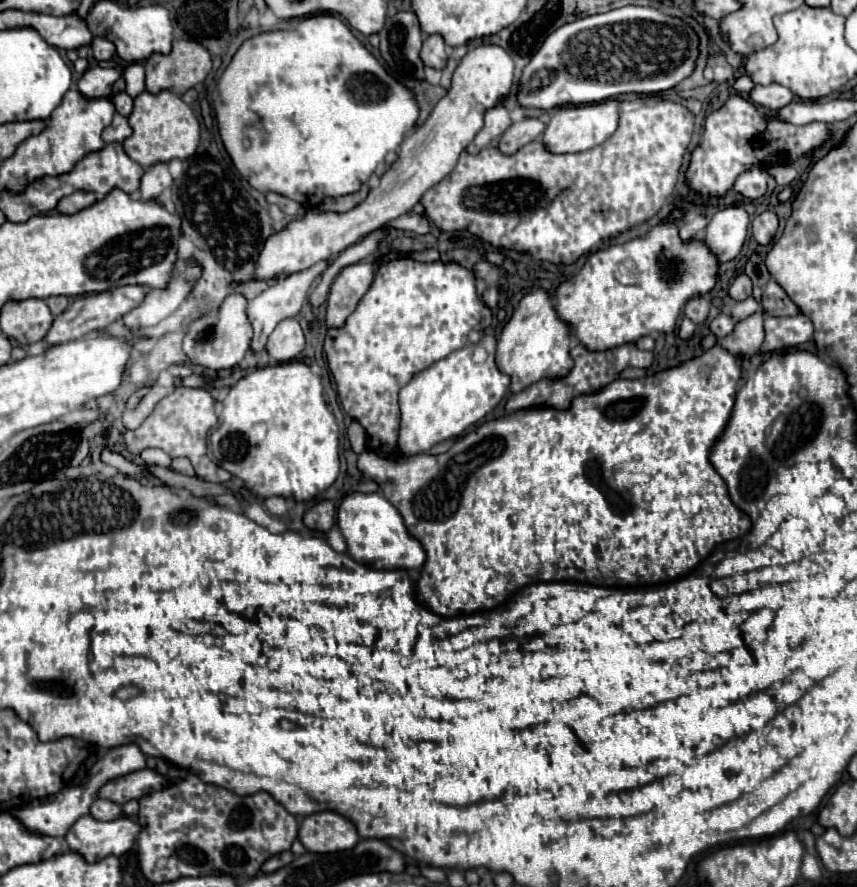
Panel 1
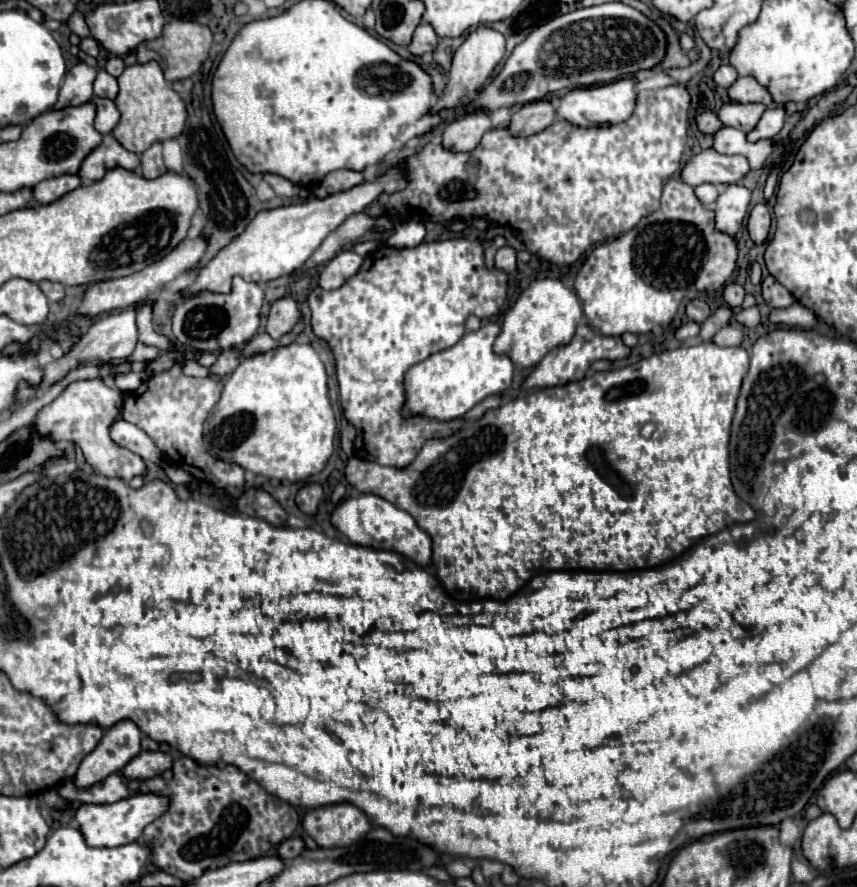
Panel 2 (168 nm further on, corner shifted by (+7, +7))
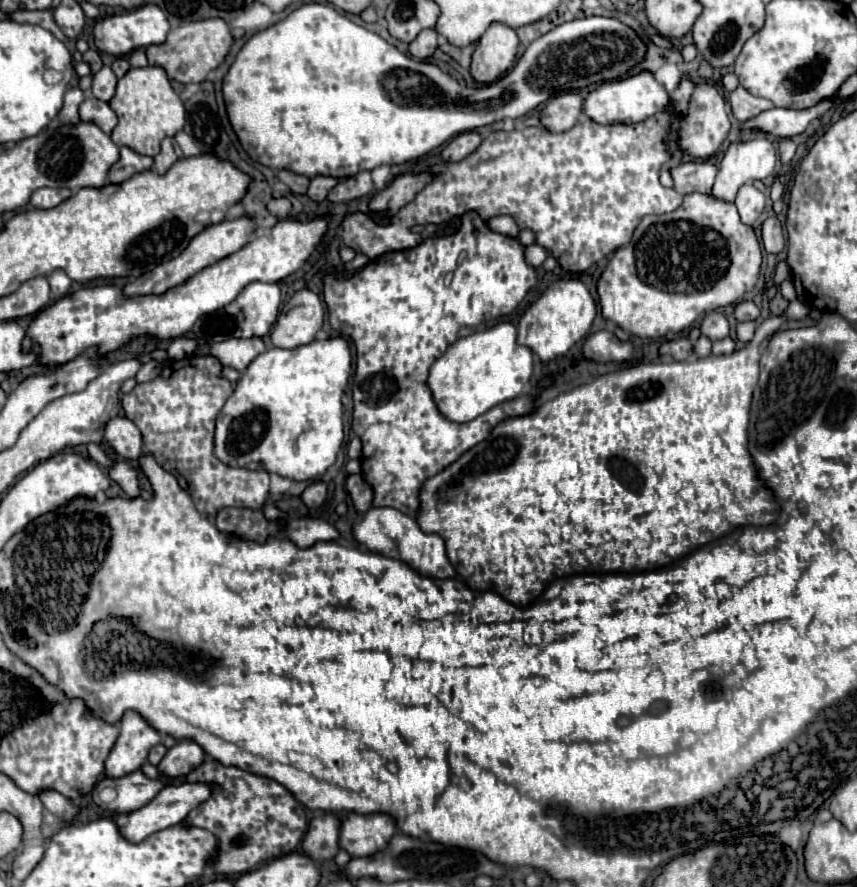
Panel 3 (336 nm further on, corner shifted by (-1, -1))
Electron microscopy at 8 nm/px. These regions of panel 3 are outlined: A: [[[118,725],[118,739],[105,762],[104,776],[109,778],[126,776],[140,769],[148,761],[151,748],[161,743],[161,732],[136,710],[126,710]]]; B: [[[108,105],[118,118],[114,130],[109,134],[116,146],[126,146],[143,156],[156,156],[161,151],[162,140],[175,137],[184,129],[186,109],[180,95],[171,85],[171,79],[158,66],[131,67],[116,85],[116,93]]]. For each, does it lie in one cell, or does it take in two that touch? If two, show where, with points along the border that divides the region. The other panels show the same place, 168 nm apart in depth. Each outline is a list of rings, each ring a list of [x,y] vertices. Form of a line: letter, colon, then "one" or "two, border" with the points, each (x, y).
A: one
B: one

